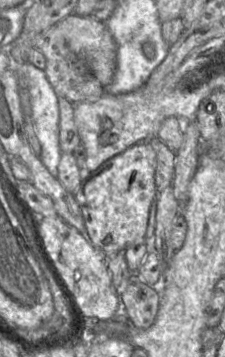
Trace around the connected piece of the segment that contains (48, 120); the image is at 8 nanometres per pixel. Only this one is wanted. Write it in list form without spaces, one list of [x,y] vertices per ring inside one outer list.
[[[27,61],[23,65],[23,73],[30,95],[31,119],[41,146],[40,159],[51,175],[57,178],[62,154],[59,145],[59,97],[45,70]]]

